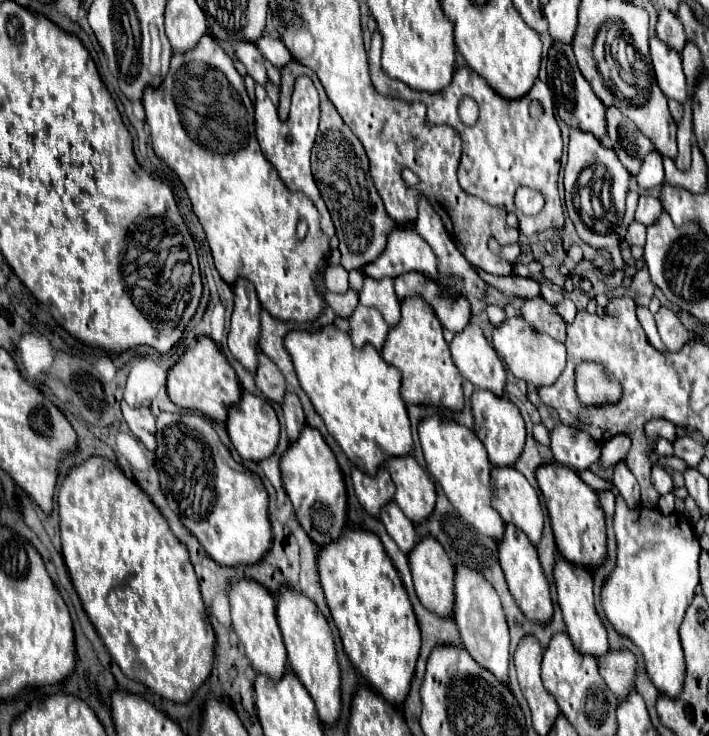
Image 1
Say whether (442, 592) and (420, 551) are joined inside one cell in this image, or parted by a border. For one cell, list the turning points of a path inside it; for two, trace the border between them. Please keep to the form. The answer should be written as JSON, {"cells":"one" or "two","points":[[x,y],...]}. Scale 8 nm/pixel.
{"cells":"one","points":[[440,583],[428,571]]}

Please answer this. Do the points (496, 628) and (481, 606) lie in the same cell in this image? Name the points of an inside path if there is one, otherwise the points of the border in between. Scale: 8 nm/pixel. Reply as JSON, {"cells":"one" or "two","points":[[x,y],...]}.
{"cells":"one","points":[[495,614]]}

